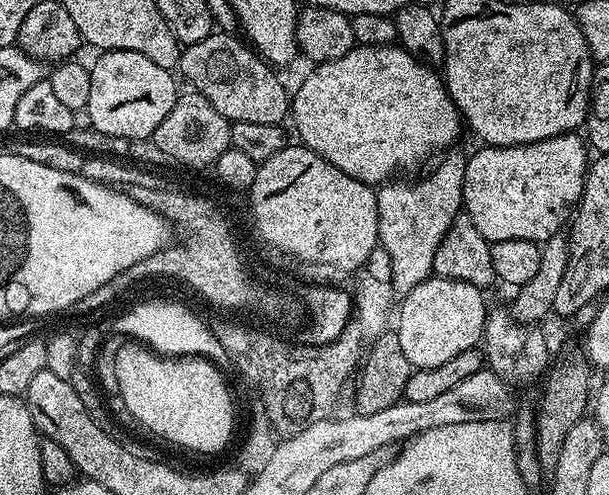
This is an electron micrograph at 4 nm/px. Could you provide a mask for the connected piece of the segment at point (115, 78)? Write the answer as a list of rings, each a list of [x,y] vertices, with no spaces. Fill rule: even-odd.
[[[103,51],[102,56],[90,68],[92,78],[92,94],[88,94],[88,114],[92,118],[92,128],[100,134],[112,134],[116,138],[129,140],[148,140],[153,137],[156,126],[168,118],[172,106],[179,98],[180,89],[174,85],[175,73],[169,68],[156,66],[152,58],[142,52],[108,52]]]

